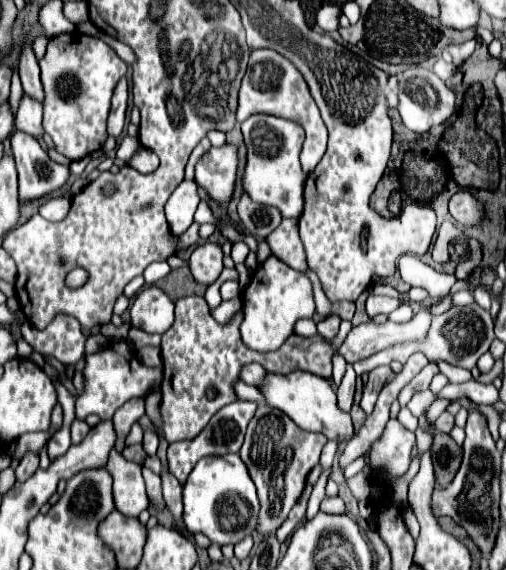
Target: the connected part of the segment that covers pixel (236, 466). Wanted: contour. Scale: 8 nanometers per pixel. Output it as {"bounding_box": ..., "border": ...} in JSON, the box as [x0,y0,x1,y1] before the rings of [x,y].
{"bounding_box":[183,454,259,546],"border":[[[239,454],[209,456],[199,460],[183,486],[183,504],[185,526],[191,532],[205,534],[211,542],[219,546],[237,544],[241,538],[255,532],[259,500],[255,484]]]}

